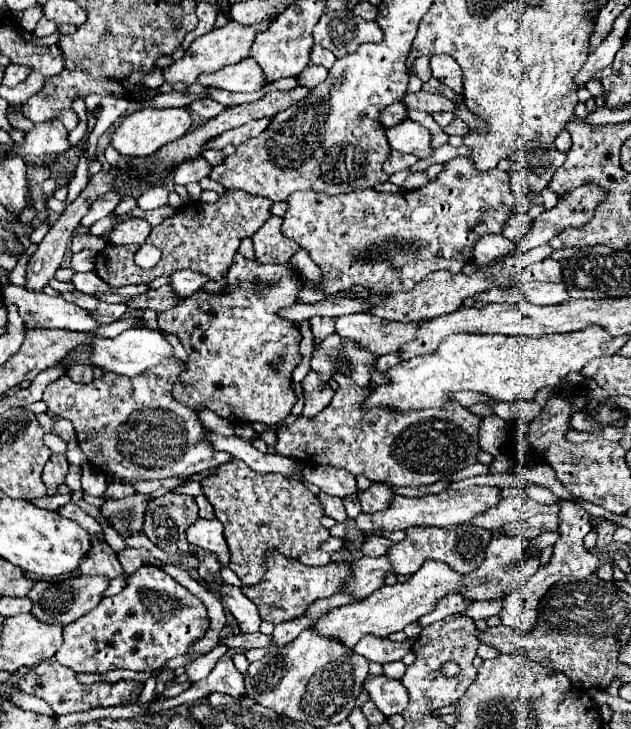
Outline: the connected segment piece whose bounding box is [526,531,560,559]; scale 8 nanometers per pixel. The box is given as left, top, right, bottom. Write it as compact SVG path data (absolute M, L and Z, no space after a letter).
M548 531L548 533L542 533L542 535L534 537L534 539L530 541L530 545L528 545L526 559L534 557L532 549L536 549L536 551L540 553L540 551L542 551L542 549L546 549L546 547L554 547L554 543L556 543L556 539L558 539L558 537L560 537L560 535L558 535L558 531Z

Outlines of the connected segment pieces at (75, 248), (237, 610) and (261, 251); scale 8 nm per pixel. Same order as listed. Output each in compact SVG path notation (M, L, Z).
M85 233L83 235L77 235L72 239L71 251L73 253L78 253L84 249L89 249L98 253L107 245L108 242L106 242L102 237Z
M222 583L220 587L208 585L208 589L218 589L222 593L222 603L230 609L230 613L236 617L242 633L256 633L260 627L260 613L256 605L242 593L240 587L230 587Z
M270 217L252 235L252 241L260 263L288 263L300 251L300 245L282 233L282 217Z

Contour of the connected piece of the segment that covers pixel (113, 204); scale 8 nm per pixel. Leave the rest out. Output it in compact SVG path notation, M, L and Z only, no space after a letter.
M116 191L106 193L106 195L100 195L100 197L92 203L90 211L88 211L86 217L80 221L80 225L82 225L82 227L94 225L98 219L110 215L110 213L120 205L120 201L122 201L122 197L120 197L120 193L116 193Z

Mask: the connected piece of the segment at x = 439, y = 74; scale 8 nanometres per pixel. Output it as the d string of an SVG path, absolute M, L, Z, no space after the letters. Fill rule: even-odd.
M434 55L430 59L430 71L432 71L432 77L440 79L444 85L454 89L456 93L462 93L462 73L454 57Z

